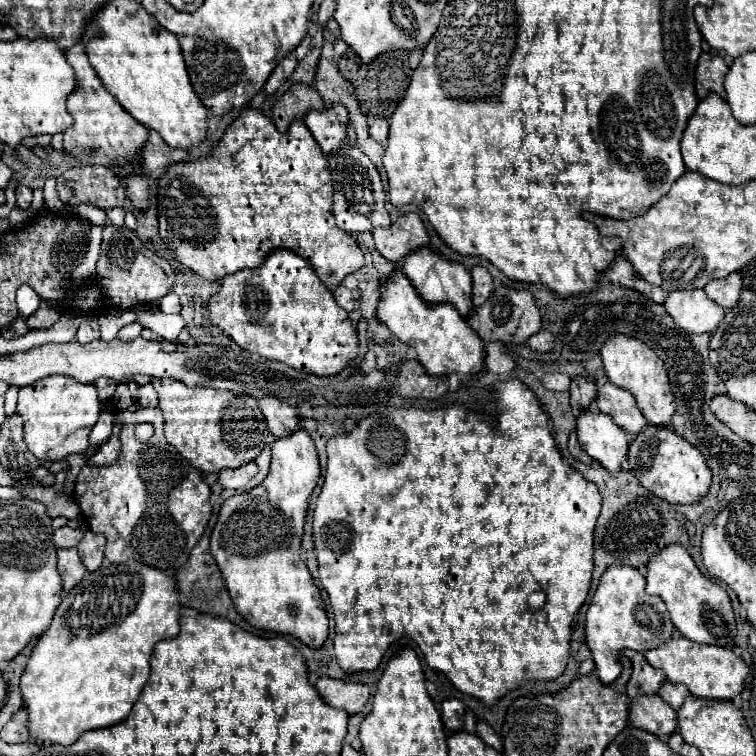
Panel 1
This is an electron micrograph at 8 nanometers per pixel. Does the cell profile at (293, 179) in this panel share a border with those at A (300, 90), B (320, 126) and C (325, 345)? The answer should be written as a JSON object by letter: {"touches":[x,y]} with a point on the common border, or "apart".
{"A":{"touches":[287,129]},"B":{"touches":[314,139]},"C":{"touches":[290,251]}}

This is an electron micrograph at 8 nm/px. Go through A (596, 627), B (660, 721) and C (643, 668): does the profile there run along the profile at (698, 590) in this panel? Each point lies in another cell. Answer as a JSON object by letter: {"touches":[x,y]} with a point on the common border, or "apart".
{"A":{"touches":[662,601]},"B":"apart","C":"apart"}

